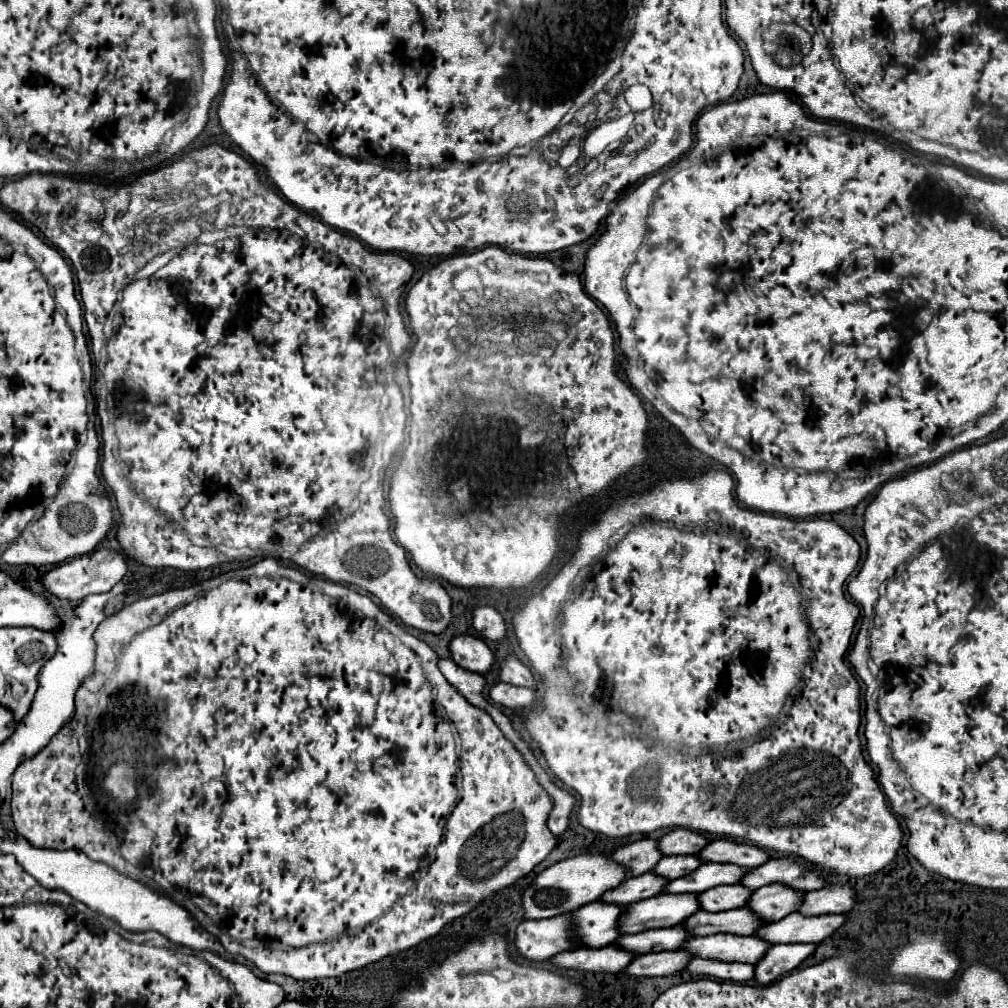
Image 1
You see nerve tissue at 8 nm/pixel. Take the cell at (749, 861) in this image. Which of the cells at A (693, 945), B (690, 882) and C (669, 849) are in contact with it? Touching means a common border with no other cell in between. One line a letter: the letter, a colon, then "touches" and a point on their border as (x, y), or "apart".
A: apart
B: touches (726, 863)
C: touches (704, 847)

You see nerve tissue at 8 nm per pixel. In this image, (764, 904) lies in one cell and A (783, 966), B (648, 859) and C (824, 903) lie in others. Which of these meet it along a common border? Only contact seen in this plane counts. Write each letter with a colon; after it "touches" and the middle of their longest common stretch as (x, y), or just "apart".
A: apart
B: apart
C: touches (799, 902)

